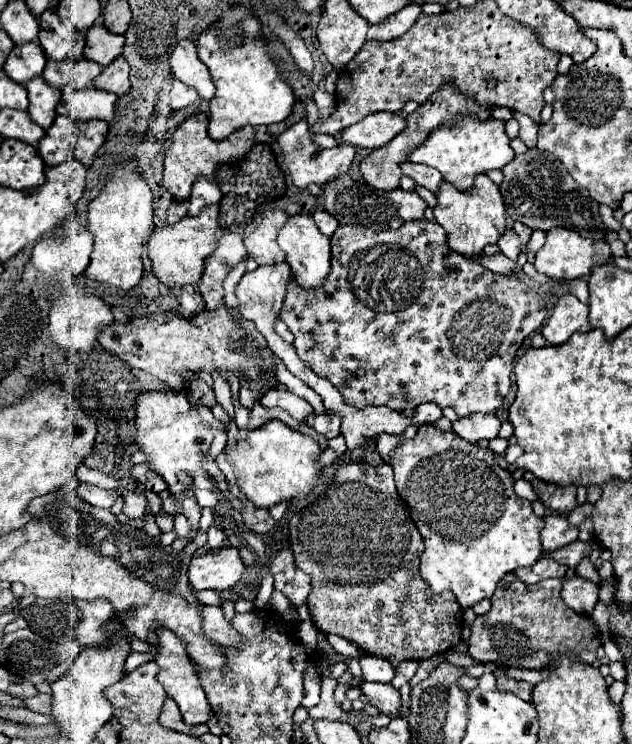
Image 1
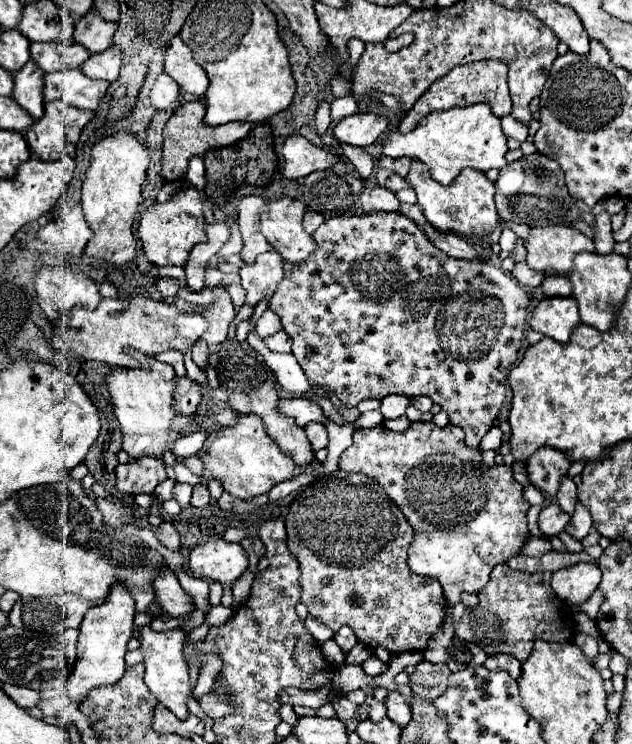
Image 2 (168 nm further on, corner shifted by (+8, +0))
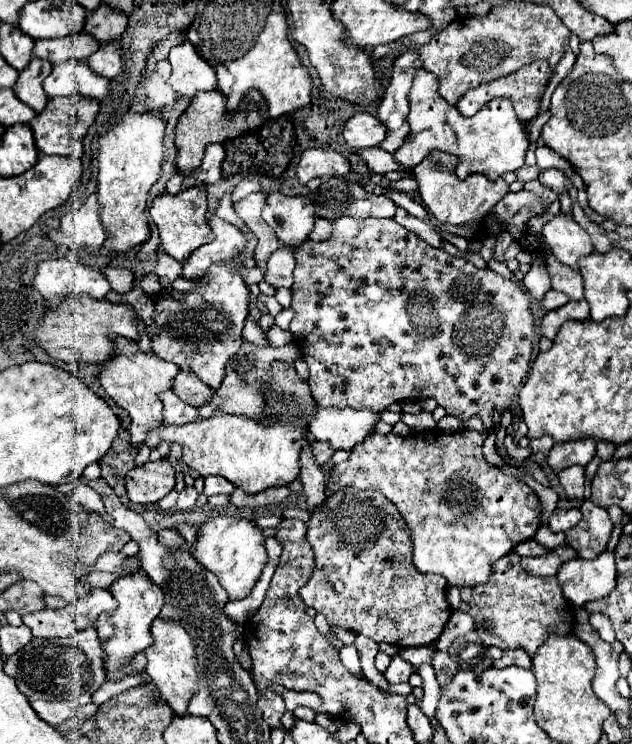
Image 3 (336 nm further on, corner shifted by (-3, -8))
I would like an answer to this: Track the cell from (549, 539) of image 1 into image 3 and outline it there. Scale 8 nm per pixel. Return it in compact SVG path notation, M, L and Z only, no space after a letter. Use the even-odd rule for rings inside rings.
M557 508L557 510L549 516L549 528L551 528L553 532L565 532L565 530L573 528L579 520L581 520L581 512L579 512L577 508L569 508L569 510Z

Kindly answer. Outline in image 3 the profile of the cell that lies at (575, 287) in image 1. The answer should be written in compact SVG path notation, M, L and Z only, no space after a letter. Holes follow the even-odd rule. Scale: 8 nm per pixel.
M549 290L549 292L545 294L545 298L543 298L539 304L541 304L543 310L549 312L549 310L555 310L555 308L567 304L567 302L569 302L569 296L567 296L567 294L561 294L561 292L553 292L553 290Z

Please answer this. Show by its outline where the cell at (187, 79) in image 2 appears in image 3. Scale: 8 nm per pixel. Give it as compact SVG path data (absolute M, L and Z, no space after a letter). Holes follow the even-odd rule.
M189 40L171 48L169 62L173 68L169 84L179 96L193 98L199 90L213 90L217 86L213 66L197 54Z

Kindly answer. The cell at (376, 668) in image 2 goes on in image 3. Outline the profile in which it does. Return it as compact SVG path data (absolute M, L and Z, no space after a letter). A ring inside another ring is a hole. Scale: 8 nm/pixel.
M395 654L393 662L389 664L389 668L385 672L385 678L389 682L393 682L393 684L399 684L399 682L407 682L413 672L415 672L415 666L409 664L409 662L405 662L399 654Z

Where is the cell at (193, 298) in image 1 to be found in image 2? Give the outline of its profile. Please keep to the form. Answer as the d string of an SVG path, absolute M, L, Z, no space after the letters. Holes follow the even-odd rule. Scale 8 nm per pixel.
M160 278L158 280L158 292L164 296L164 298L174 298L178 292L180 292L180 282L176 278Z

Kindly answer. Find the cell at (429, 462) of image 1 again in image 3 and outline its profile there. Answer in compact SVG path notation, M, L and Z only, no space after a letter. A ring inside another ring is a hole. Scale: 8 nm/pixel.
M441 430L415 432L411 436L395 434L371 434L359 448L351 450L349 460L331 468L331 492L345 486L357 490L377 490L389 502L393 502L405 520L413 542L413 564L423 574L441 574L451 586L475 586L485 584L491 576L493 562L509 554L515 544L533 538L539 528L537 496L521 480L505 476L497 466L491 466L483 458L483 436L475 430L457 430L445 434Z

